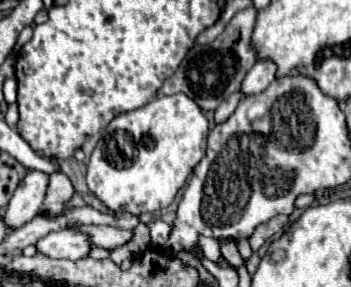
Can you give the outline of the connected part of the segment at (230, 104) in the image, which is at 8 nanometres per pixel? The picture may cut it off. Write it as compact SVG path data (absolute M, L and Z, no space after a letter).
M237 91L237 93L233 93L231 97L227 97L227 99L217 107L217 111L215 111L215 123L217 123L217 125L219 125L219 123L225 123L225 121L229 119L229 115L235 111L239 99L241 99L241 93Z

